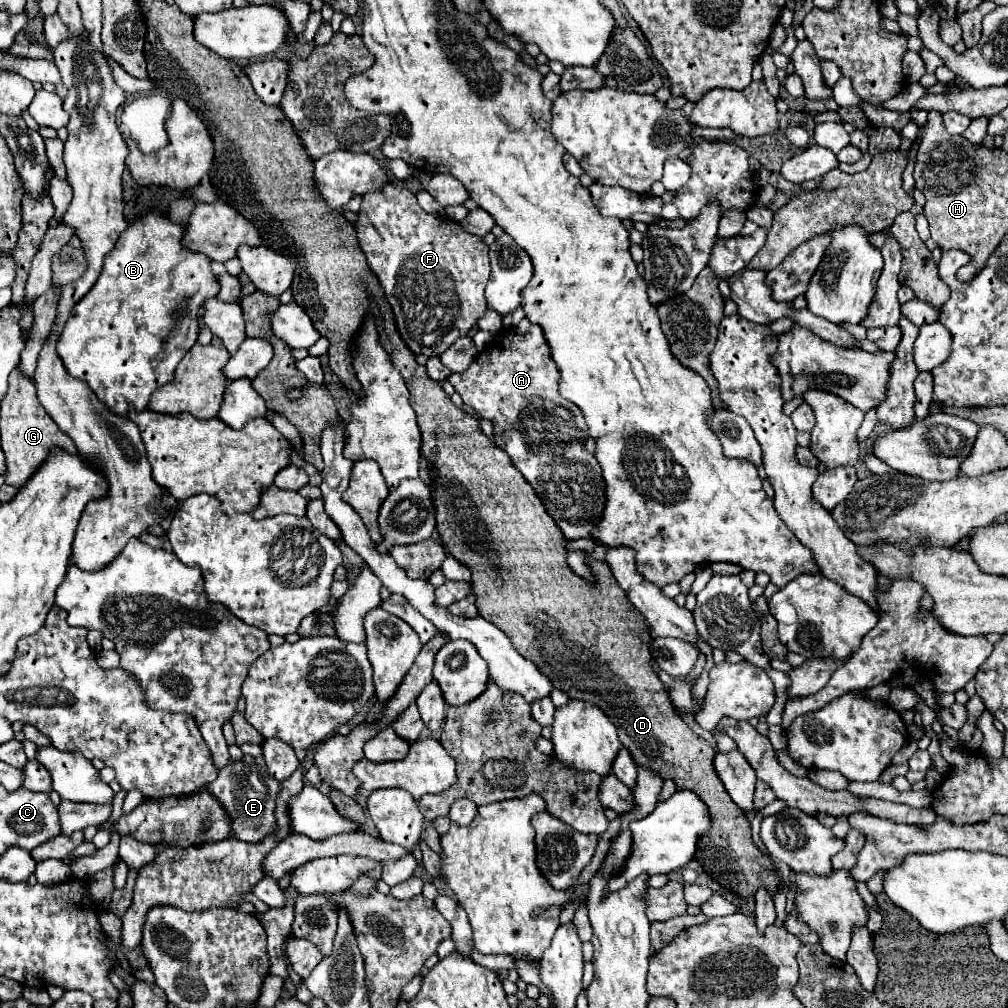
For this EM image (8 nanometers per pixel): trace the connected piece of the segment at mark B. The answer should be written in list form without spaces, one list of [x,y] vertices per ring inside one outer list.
[[[152,212],[152,214],[148,214],[148,216],[144,216],[144,218],[136,220],[136,222],[132,222],[132,224],[128,226],[128,230],[122,232],[122,236],[120,236],[116,248],[106,256],[102,274],[100,274],[100,278],[96,280],[96,284],[94,284],[94,286],[90,288],[90,292],[72,308],[72,316],[66,320],[64,332],[62,332],[60,338],[58,338],[58,350],[56,350],[56,352],[58,352],[58,356],[60,356],[62,364],[64,364],[64,368],[68,370],[68,374],[70,374],[72,378],[78,378],[78,380],[88,382],[90,388],[98,394],[98,398],[104,400],[104,402],[112,408],[112,412],[116,412],[116,414],[120,414],[120,416],[126,416],[130,406],[134,406],[136,410],[146,410],[152,392],[174,380],[174,370],[176,370],[178,362],[180,362],[180,360],[184,358],[184,354],[196,344],[196,338],[198,338],[196,314],[198,314],[198,310],[202,308],[202,302],[204,302],[208,296],[216,296],[216,292],[220,290],[220,284],[216,284],[216,274],[214,274],[212,268],[210,268],[212,262],[210,262],[208,258],[200,256],[200,254],[188,252],[188,250],[180,244],[182,232],[184,232],[184,228],[182,228],[180,224],[170,222],[166,216],[162,216],[162,214],[158,214],[158,212]]]

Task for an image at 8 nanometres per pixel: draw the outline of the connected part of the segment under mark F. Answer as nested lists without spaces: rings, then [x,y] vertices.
[[[392,180],[362,196],[362,206],[358,210],[354,228],[368,266],[378,276],[386,300],[392,306],[396,328],[414,354],[424,354],[428,358],[440,356],[456,338],[466,336],[468,330],[476,326],[478,318],[488,308],[484,288],[490,276],[488,246],[478,236],[468,234],[458,222],[446,216],[428,214],[418,206],[416,196],[410,190],[398,186]]]

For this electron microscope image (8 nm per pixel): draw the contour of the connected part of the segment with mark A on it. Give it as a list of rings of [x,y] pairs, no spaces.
[[[522,318],[516,328],[500,330],[492,338],[492,342],[476,356],[468,370],[452,374],[448,380],[466,404],[470,404],[482,418],[494,424],[496,432],[502,432],[504,426],[506,438],[496,436],[496,446],[510,456],[512,464],[536,490],[538,498],[546,506],[546,512],[554,518],[566,540],[588,538],[592,528],[600,522],[600,510],[604,508],[604,480],[600,476],[598,460],[584,448],[584,440],[588,438],[588,426],[580,408],[564,400],[558,392],[560,372],[556,370],[556,364],[550,356],[550,348],[544,340],[542,328],[530,324],[528,318]]]

